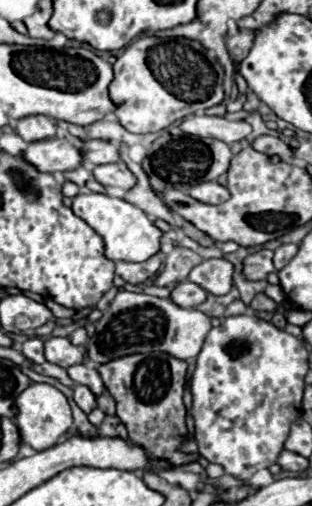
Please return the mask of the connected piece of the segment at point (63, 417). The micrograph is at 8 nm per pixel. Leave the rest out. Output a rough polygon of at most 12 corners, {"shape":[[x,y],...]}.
{"shape":[[32,383],[16,397],[22,445],[56,445],[72,425],[64,393]]}

